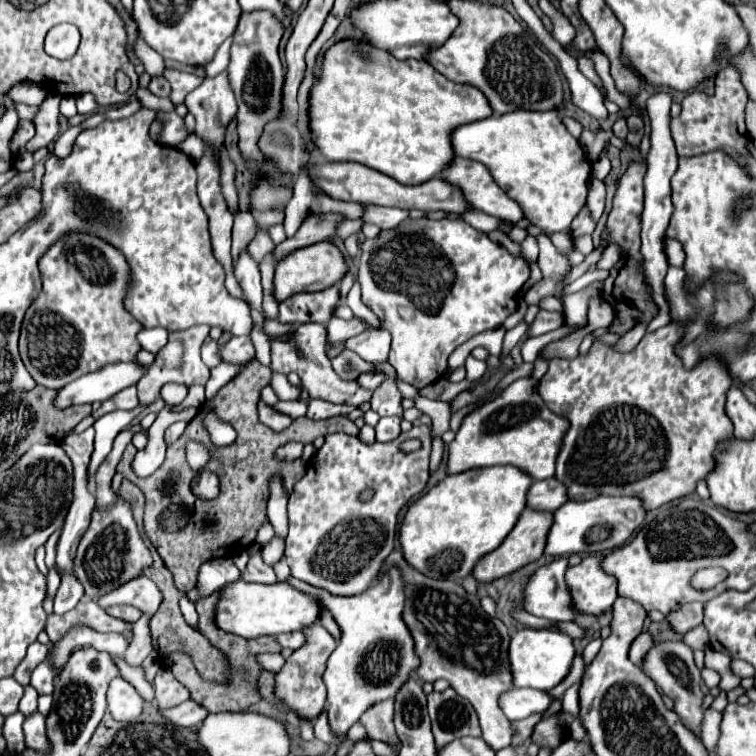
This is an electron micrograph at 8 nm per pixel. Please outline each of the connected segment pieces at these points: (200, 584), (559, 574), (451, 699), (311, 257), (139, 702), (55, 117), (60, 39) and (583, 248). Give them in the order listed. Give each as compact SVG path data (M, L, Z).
M219 557L219 559L211 559L207 563L201 565L199 569L199 577L197 577L197 583L195 587L185 593L185 597L191 601L191 603L197 603L199 599L203 597L209 597L211 593L219 591L219 587L227 585L227 583L233 583L241 577L239 569L235 567L233 559L231 557Z
M561 557L533 573L525 593L525 609L529 613L553 621L577 619L579 613L571 609L571 593L567 593L565 571L567 571L567 559Z
M451 687L445 689L443 693L433 691L427 699L429 699L429 715L433 723L437 751L443 745L463 735L481 737L481 729L473 705L467 699L459 697Z
M321 241L319 245L311 245L311 247L303 247L297 249L293 253L289 253L287 257L283 257L277 265L275 265L275 275L273 275L273 297L277 303L285 301L287 297L299 293L299 291L323 291L331 285L335 285L337 281L341 281L341 277L345 275L347 265L345 259L341 255L341 251L331 243L331 241Z
M115 677L107 691L107 711L115 721L135 721L143 711L143 699L131 683Z
M47 93L43 103L39 105L39 111L33 119L35 125L35 137L27 143L27 151L37 151L41 147L47 147L59 133L59 104L61 101L59 93Z
M71 23L55 25L45 37L45 51L55 59L69 59L79 47L79 29Z
M579 235L573 237L573 245L577 251L581 251L583 255L589 255L593 251L593 243L591 243L591 235Z

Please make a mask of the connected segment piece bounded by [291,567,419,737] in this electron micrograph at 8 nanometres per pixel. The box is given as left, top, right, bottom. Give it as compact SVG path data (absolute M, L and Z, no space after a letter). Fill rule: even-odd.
M393 567L383 575L381 581L375 581L367 591L353 597L337 597L299 579L291 579L291 585L303 593L315 593L315 597L321 597L323 605L329 607L341 627L341 641L331 653L323 675L323 681L327 685L329 727L333 735L341 737L375 701L395 697L399 687L419 665L411 633L401 619L405 601L403 579L401 573Z

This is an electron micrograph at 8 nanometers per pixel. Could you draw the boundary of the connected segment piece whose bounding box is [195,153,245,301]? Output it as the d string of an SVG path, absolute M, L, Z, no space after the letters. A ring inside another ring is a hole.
M207 153L205 157L201 157L197 163L195 163L195 169L197 169L197 193L199 193L199 199L201 199L201 205L207 213L207 219L209 219L209 235L211 235L211 249L213 249L213 255L215 259L223 265L225 269L225 287L227 291L231 293L231 297L235 299L243 299L243 289L241 285L235 281L235 275L233 275L233 259L231 259L231 227L233 227L233 215L227 211L227 205L225 205L225 199L221 195L221 189L219 189L219 167L217 167L217 161L211 153Z

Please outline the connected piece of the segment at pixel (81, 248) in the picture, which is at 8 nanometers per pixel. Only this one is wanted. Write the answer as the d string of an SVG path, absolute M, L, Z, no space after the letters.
M65 233L65 237L55 241L55 245L51 245L51 249L47 249L47 253L39 259L39 271L43 287L25 313L19 337L21 359L39 385L47 389L61 389L81 375L103 369L103 365L135 359L141 349L137 333L143 325L139 325L139 321L135 321L135 317L123 307L129 267L119 249L87 233Z

